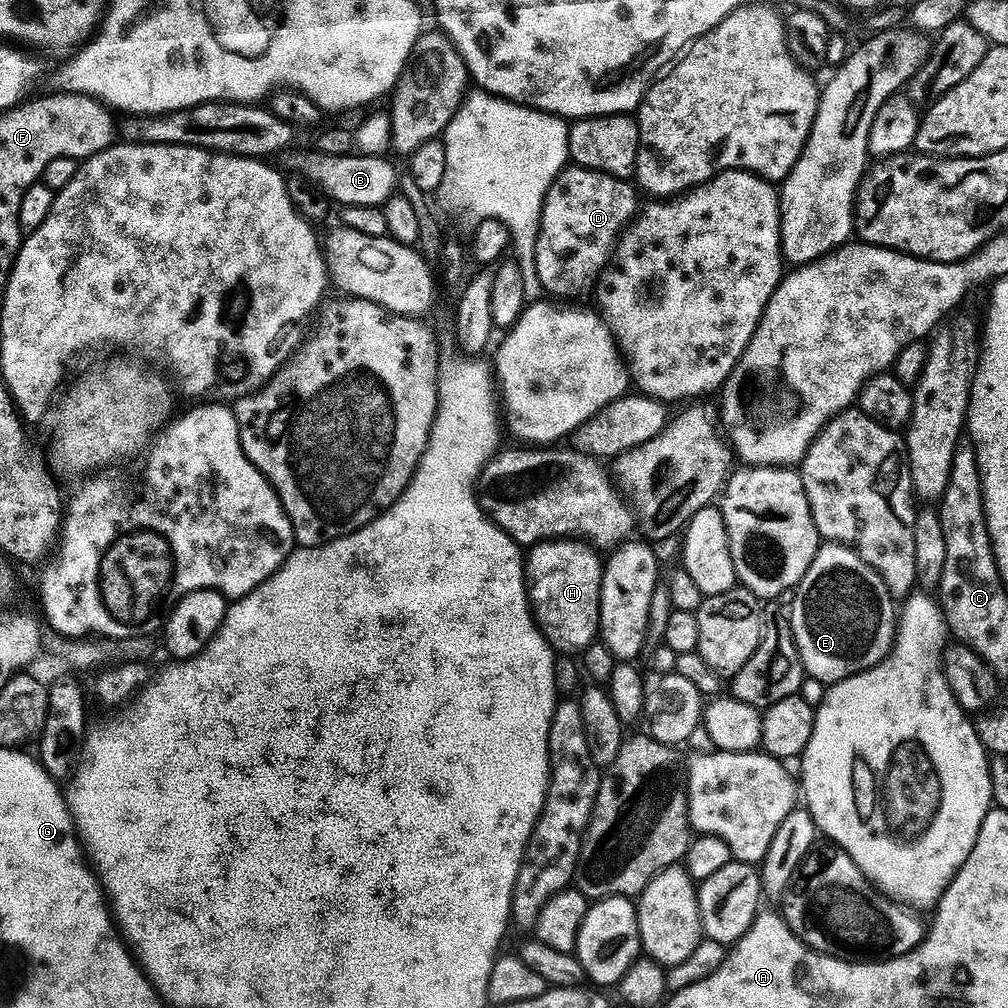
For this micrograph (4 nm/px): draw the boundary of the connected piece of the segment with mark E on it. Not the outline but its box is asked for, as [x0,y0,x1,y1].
[791,543,897,686]

